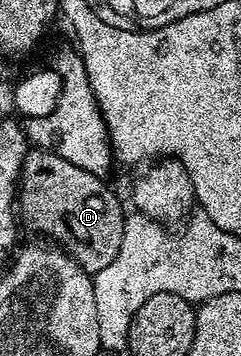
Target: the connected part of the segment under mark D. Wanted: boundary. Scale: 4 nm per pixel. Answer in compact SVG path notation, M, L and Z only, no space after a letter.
M28 148L23 160L23 170L19 173L17 186L17 213L31 229L40 229L47 237L52 237L54 244L68 253L85 272L92 275L101 272L113 259L117 259L117 251L121 251L123 238L123 222L125 212L119 197L103 182L98 173L90 173L81 167L73 167L69 159L61 159L47 149Z

